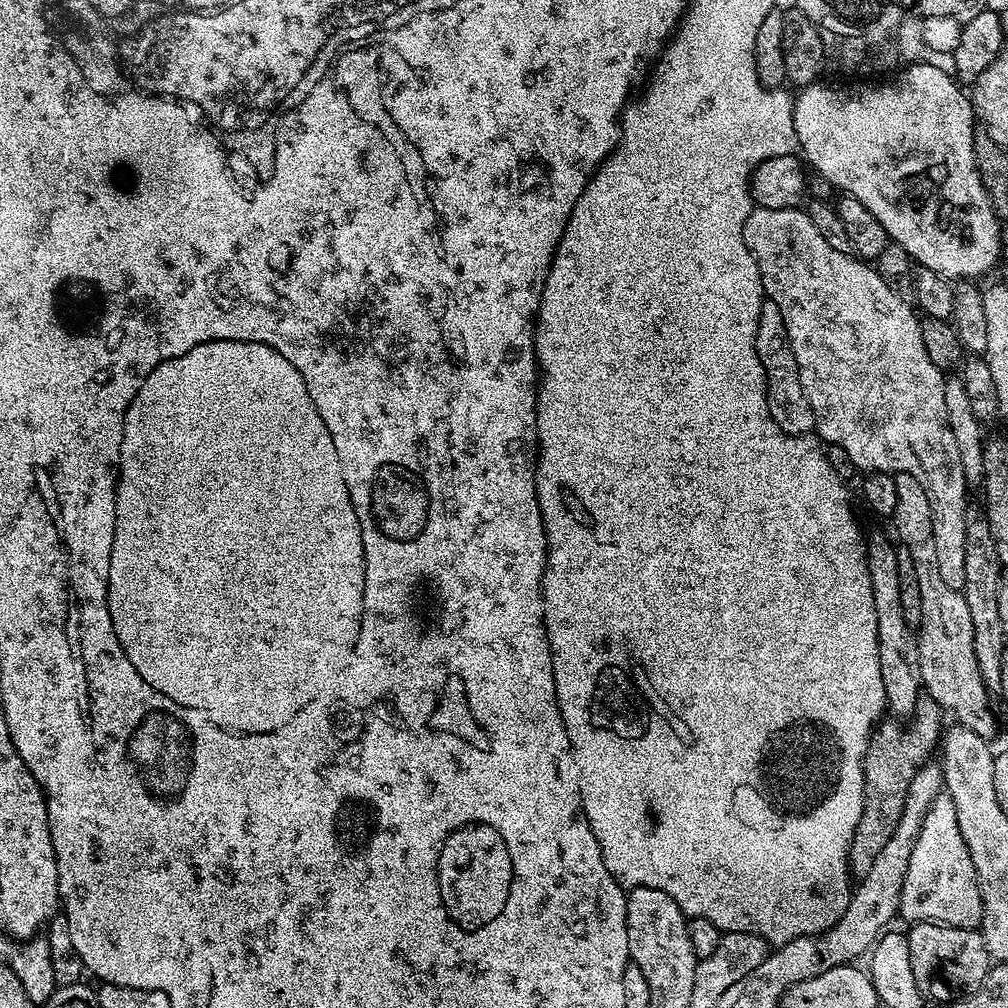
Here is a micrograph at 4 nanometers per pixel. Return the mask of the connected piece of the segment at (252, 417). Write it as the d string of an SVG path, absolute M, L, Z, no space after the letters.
M215 340L202 342L194 346L194 350L186 350L178 358L170 358L148 373L147 382L140 387L140 395L128 408L124 419L122 450L120 451L120 467L116 478L116 525L114 526L114 546L110 550L110 590L112 592L112 620L116 620L116 632L120 632L120 640L124 640L124 648L128 648L128 656L136 660L136 668L156 684L156 688L164 688L168 696L176 696L176 700L184 700L184 704L196 704L196 708L212 708L212 716L220 716L224 724L236 724L236 728L252 728L252 732L264 732L264 728L276 728L276 724L284 724L284 720L294 718L306 706L317 703L323 692L336 688L338 674L346 666L352 656L354 646L360 633L360 619L364 613L364 583L366 582L366 566L364 565L364 543L362 530L358 522L358 514L354 510L354 502L350 502L350 490L344 481L342 462L338 458L338 450L334 450L334 442L330 430L326 430L326 422L318 414L310 394L306 390L306 382L302 382L302 374L278 350L266 346L262 342L246 342L245 340Z

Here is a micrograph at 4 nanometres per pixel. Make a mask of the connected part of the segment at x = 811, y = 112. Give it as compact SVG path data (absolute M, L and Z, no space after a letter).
M921 62L909 63L904 69L905 72L901 74L897 80L888 80L885 84L872 84L876 82L856 82L860 84L824 84L825 82L817 82L815 84L809 84L807 88L801 88L795 93L794 103L792 109L794 110L794 130L796 131L796 143L799 151L802 153L803 159L810 165L812 172L822 174L823 178L830 178L833 189L839 190L841 193L853 196L858 202L862 202L863 206L866 206L868 210L878 218L878 221L882 224L889 241L898 246L902 246L902 250L906 250L906 254L911 256L913 261L919 267L929 268L934 270L943 279L949 282L968 282L973 278L980 278L976 276L984 276L992 267L996 264L996 259L1000 256L1000 224L1002 224L1001 217L997 216L996 211L992 209L992 203L990 198L986 194L986 186L982 186L982 178L978 174L978 166L974 162L974 134L978 131L978 121L972 110L972 101L969 93L965 91L963 87L951 75L943 73L942 70L938 70L935 66L926 65Z

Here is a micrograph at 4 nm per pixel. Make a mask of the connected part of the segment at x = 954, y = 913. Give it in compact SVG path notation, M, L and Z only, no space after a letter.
M947 794L936 796L930 810L926 810L922 830L910 854L910 866L906 866L906 882L902 882L898 916L901 921L908 920L909 925L949 924L955 928L976 928L980 919L984 917L984 903L978 886L978 874L974 870L970 850L962 838L962 830L958 830L958 810L954 810L954 802Z

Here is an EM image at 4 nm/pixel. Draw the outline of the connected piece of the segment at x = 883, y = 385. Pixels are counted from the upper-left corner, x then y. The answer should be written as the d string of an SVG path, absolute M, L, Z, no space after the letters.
M753 207L752 213L744 223L744 241L750 254L756 259L756 265L760 271L760 284L764 288L765 297L776 304L786 324L786 334L789 335L789 346L794 350L802 390L809 399L810 410L816 416L815 435L825 445L842 446L850 454L851 461L861 473L906 472L909 476L918 478L918 482L922 482L922 490L926 490L926 498L930 502L932 511L934 542L938 546L938 562L942 570L942 579L946 582L946 586L963 589L966 582L966 510L970 506L970 500L968 500L970 486L964 477L962 458L958 458L958 445L954 443L954 430L950 430L950 422L946 422L946 390L944 389L946 376L938 366L934 366L934 362L930 362L930 354L926 354L926 346L922 342L922 330L920 329L921 317L914 311L913 305L902 302L902 298L898 298L898 294L894 294L894 290L886 286L886 282L876 273L871 263L855 255L834 250L834 246L826 243L826 238L818 234L818 229L814 227L814 222L808 216L807 211L799 207L782 210Z

